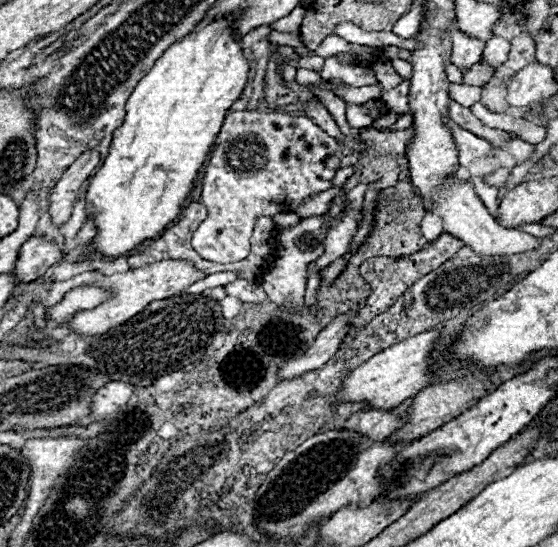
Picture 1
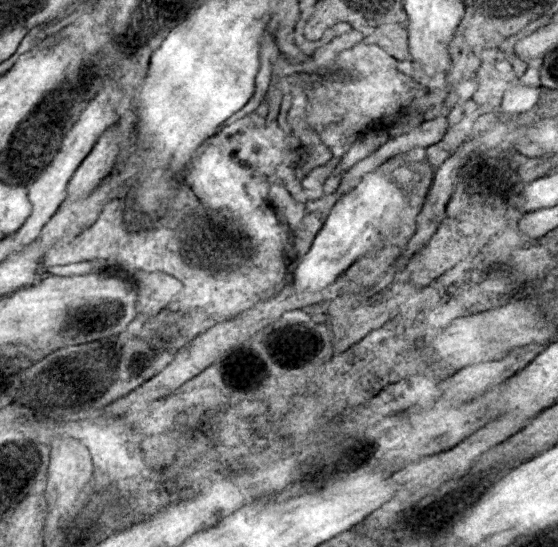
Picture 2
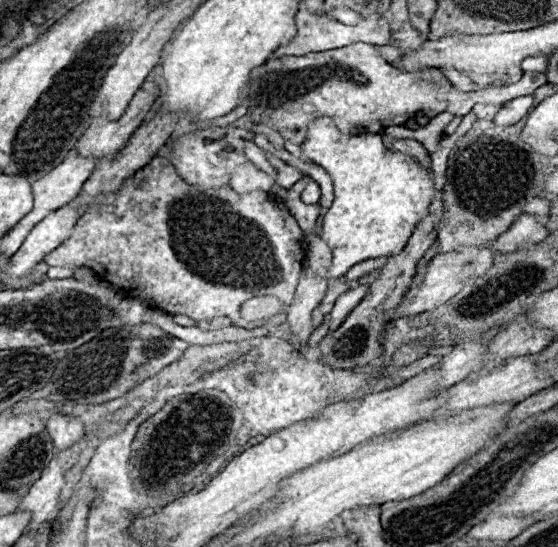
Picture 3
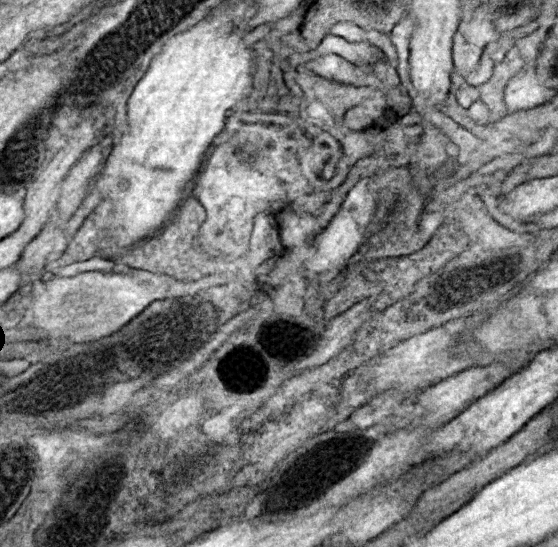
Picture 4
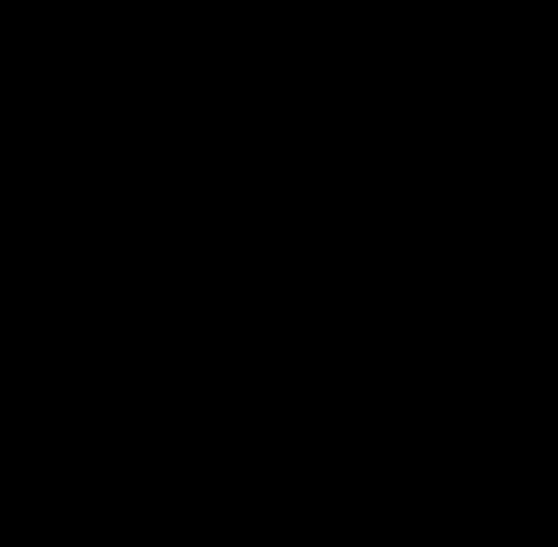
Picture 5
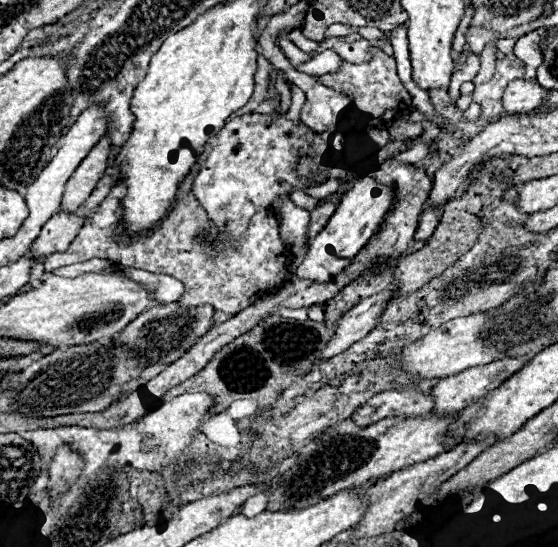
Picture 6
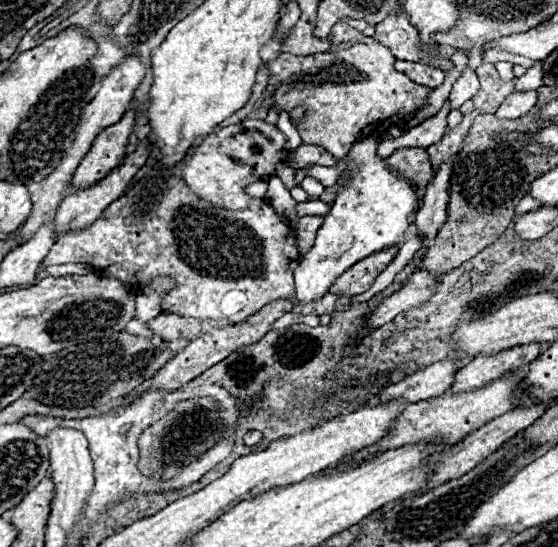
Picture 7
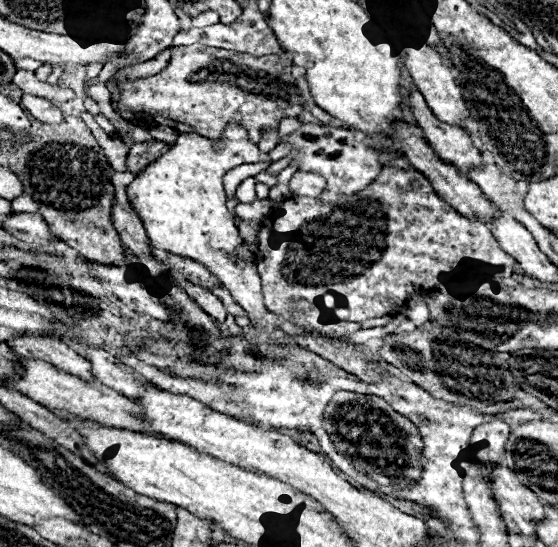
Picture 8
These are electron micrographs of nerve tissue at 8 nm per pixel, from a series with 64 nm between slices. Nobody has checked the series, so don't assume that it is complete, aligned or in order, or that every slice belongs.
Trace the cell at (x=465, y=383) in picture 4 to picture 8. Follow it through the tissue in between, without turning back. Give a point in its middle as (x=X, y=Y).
(x=50, y=348)

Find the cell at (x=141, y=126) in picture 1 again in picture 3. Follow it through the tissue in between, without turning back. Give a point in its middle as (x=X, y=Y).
(x=238, y=29)

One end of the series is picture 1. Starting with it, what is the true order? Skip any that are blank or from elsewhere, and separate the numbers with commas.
1, 4, 6, 2, 7, 8, 3

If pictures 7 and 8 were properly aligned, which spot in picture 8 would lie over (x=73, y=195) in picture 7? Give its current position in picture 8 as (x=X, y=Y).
(x=484, y=195)

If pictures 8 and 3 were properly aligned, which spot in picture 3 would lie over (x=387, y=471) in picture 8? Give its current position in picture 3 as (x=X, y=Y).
(x=170, y=471)

